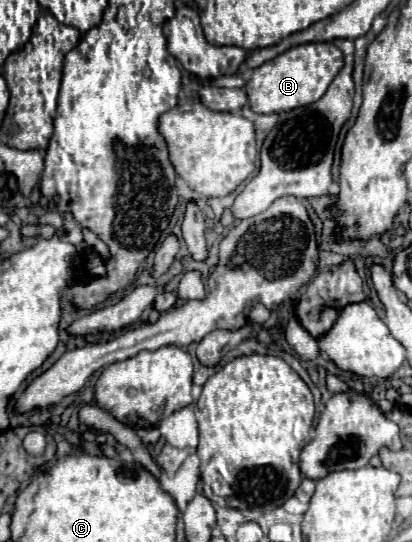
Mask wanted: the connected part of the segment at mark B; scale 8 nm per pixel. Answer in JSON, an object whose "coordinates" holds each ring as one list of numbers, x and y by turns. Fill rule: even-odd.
{"coordinates":[[312,42,294,46,270,62,258,66,250,80,244,84,248,94,250,108,258,114,272,114,272,112,288,112,300,106,308,106,322,98,332,78,344,66,342,52,332,42]]}

